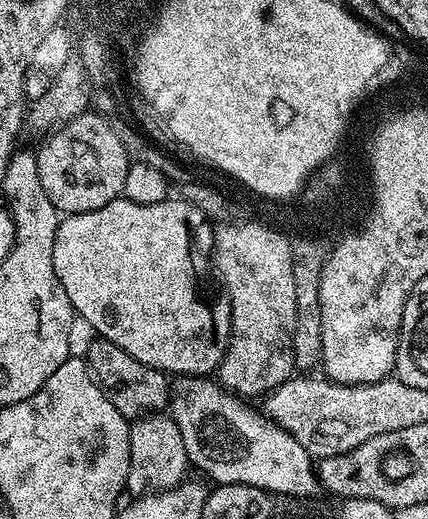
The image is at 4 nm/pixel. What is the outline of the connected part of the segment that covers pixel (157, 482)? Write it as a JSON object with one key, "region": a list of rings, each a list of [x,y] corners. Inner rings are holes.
{"region":[[[148,414],[139,417],[131,424],[129,434],[129,474],[126,491],[132,497],[146,496],[152,492],[167,492],[184,483],[183,476],[189,472],[189,461],[185,454],[185,442],[181,442],[181,430],[177,430],[177,422],[169,414]]]}

